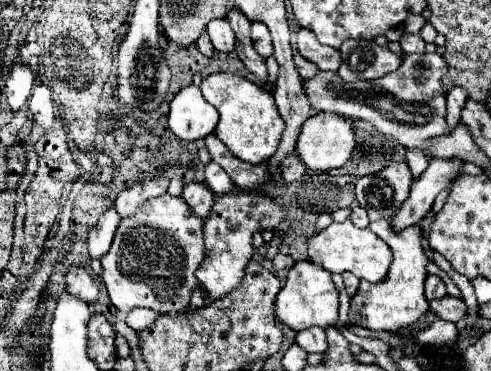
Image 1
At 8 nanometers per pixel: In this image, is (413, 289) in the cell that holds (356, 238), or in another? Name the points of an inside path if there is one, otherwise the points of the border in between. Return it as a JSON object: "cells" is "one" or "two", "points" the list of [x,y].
{"cells":"two","points":[[360,280],[366,280],[366,282],[374,284],[384,281],[393,262],[392,251],[389,245],[368,228]]}

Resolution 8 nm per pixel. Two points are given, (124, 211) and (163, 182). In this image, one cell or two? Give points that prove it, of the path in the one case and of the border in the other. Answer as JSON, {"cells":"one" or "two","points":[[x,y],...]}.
{"cells":"one","points":[[143,196]]}

